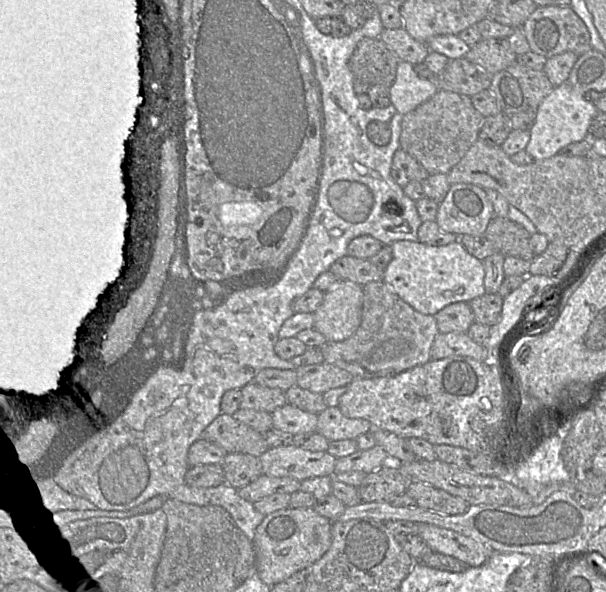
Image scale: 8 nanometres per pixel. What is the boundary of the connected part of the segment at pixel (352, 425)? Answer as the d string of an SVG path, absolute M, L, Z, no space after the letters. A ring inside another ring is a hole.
M326 407L318 414L316 431L329 442L356 440L360 435L371 431L370 422L365 419L348 418L338 407Z

